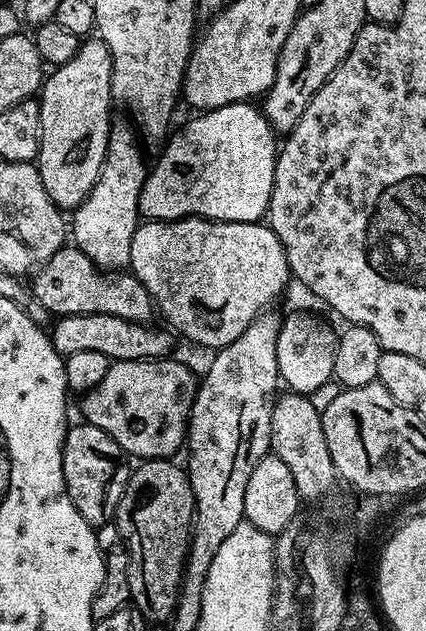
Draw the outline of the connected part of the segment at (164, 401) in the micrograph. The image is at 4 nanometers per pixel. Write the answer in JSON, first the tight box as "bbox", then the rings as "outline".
{"bbox":[82,357,197,461],"outline":[[[175,357],[162,359],[116,359],[112,362],[109,373],[97,381],[93,389],[82,396],[83,415],[86,422],[97,425],[97,429],[105,429],[117,445],[126,451],[128,456],[139,461],[153,459],[171,459],[174,451],[184,446],[187,437],[187,419],[191,415],[191,406],[197,390],[197,375],[183,363],[178,363]]]}

